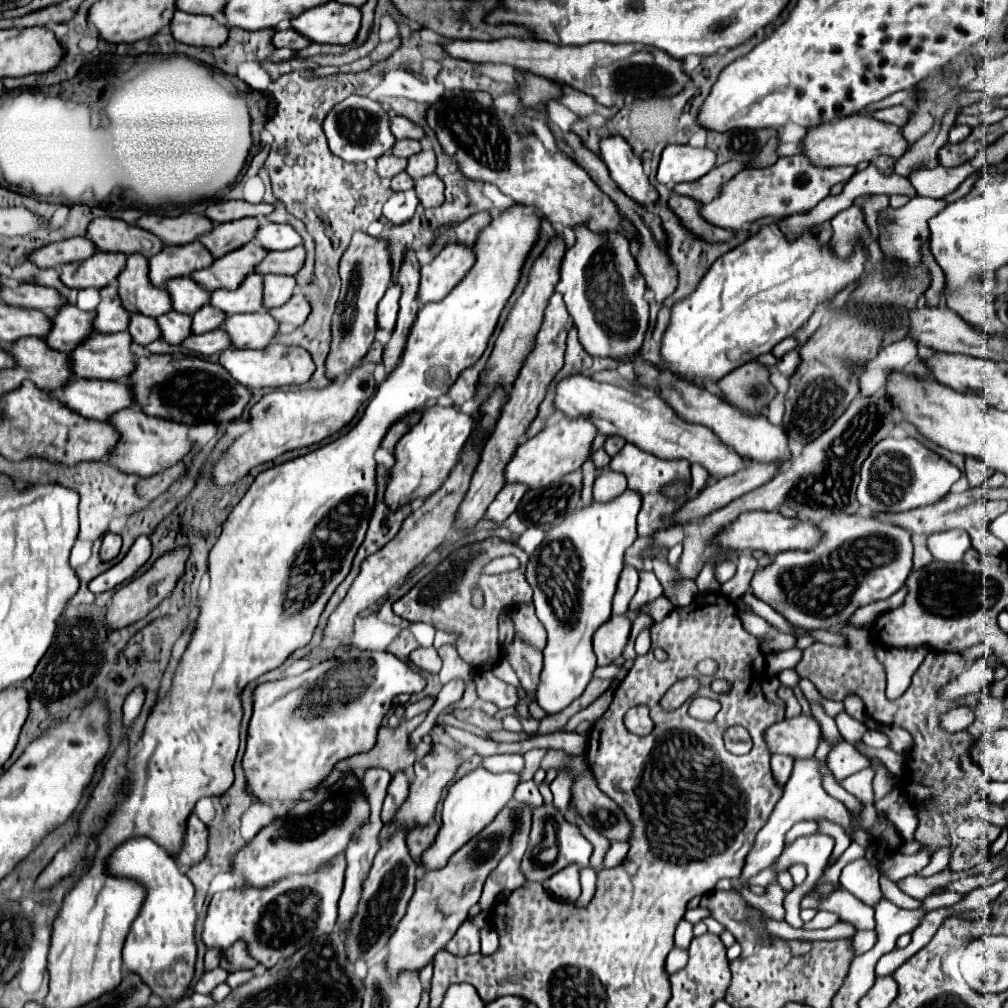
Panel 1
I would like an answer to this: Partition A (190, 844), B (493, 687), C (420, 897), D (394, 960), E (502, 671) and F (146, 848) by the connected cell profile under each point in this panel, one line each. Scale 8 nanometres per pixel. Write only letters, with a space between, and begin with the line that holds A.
A
B
C D
E
F

